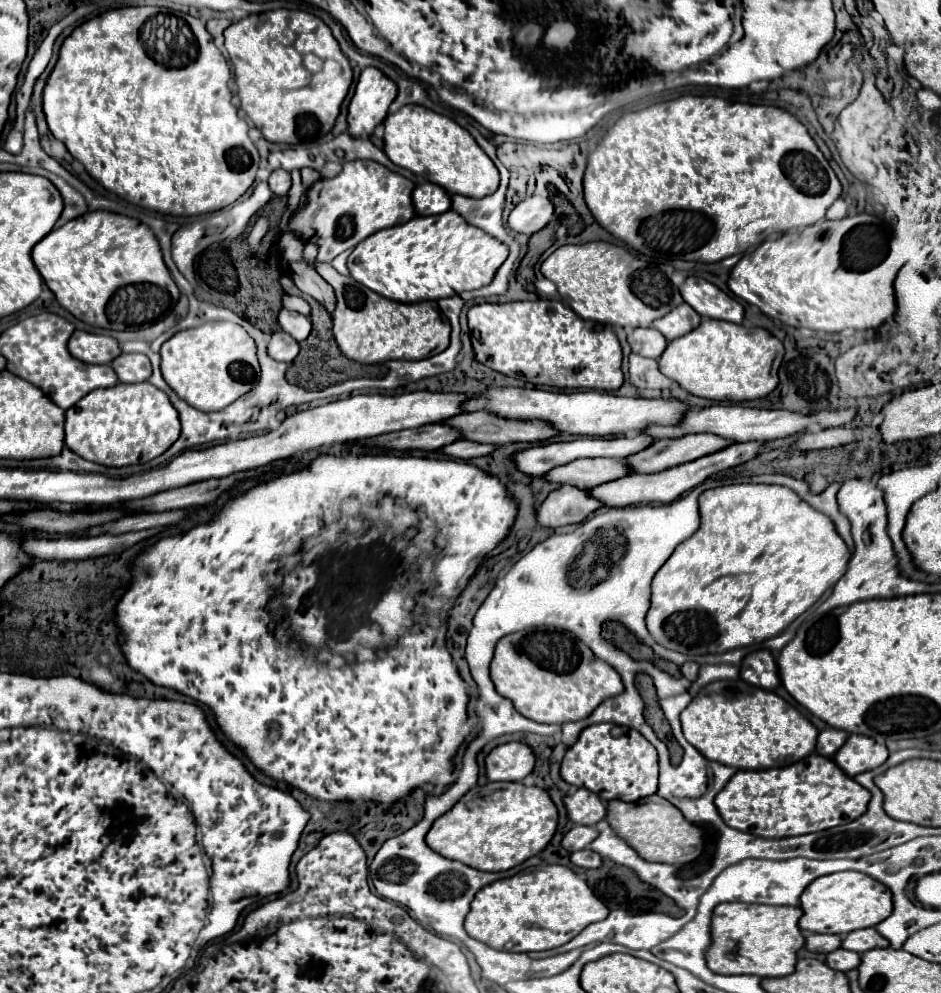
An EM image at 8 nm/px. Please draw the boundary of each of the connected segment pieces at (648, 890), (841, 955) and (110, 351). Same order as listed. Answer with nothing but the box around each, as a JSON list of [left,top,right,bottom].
[[586,859,684,917],[826,949,860,973],[68,331,122,363]]

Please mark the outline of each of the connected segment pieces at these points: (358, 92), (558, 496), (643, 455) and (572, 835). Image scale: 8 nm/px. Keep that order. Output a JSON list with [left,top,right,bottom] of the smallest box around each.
[[348,67,396,137],[538,485,602,527],[626,433,732,473],[562,825,598,853]]

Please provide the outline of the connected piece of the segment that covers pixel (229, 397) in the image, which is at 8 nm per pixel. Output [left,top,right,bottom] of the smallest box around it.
[162,321,260,411]

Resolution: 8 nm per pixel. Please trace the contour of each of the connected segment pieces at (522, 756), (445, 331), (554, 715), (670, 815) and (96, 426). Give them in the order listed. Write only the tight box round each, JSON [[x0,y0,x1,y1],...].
[[486,743,534,781],[316,263,450,363],[490,629,624,723],[606,795,704,865],[64,381,180,467]]

